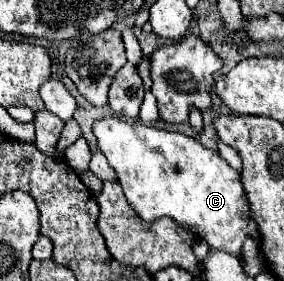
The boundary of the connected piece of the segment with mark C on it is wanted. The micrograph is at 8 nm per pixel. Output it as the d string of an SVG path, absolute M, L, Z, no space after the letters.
M113 116L97 120L93 134L97 136L99 150L115 168L127 202L141 220L153 222L171 216L181 226L191 228L211 248L227 252L239 252L245 236L253 236L259 242L257 224L251 218L239 174L197 138L153 126L129 124Z

